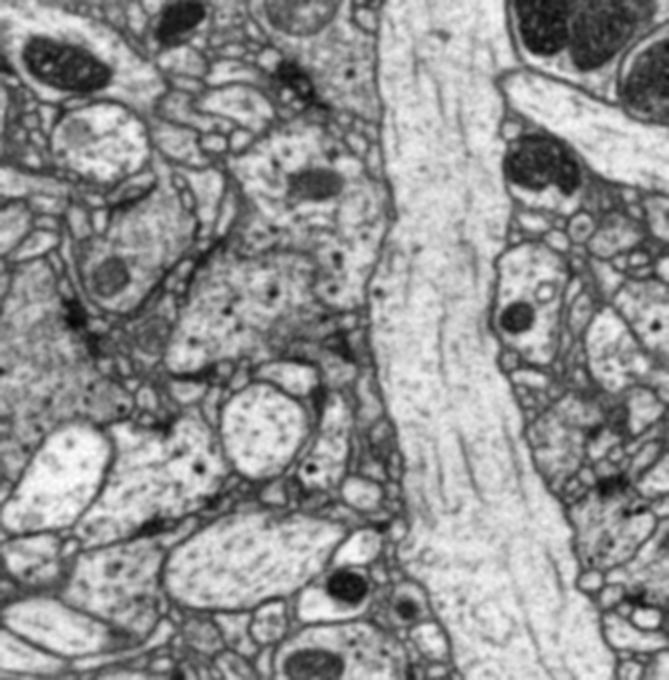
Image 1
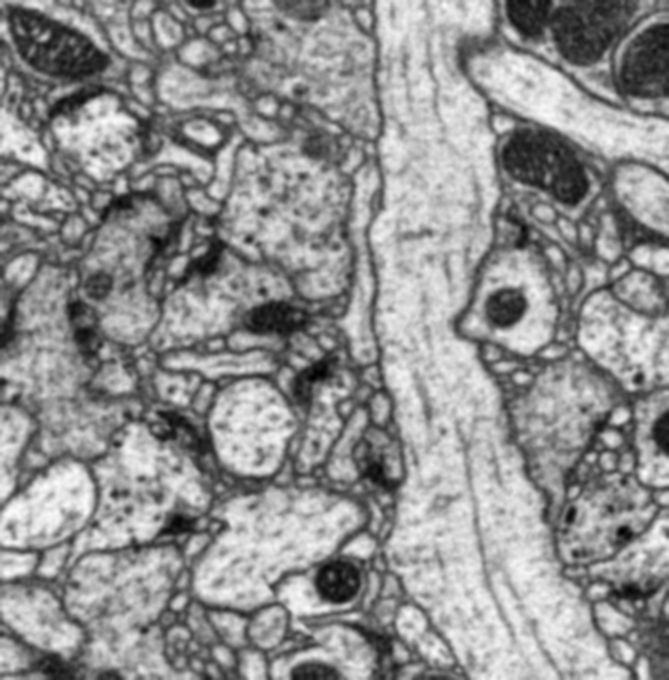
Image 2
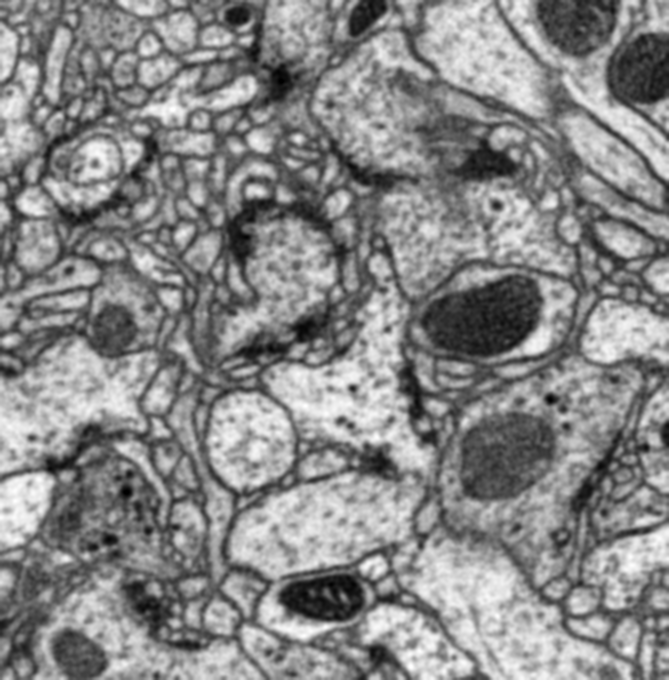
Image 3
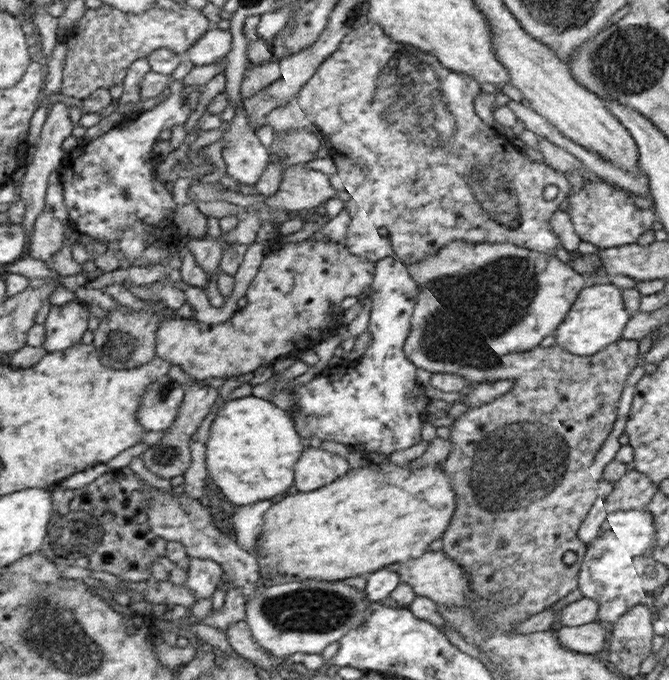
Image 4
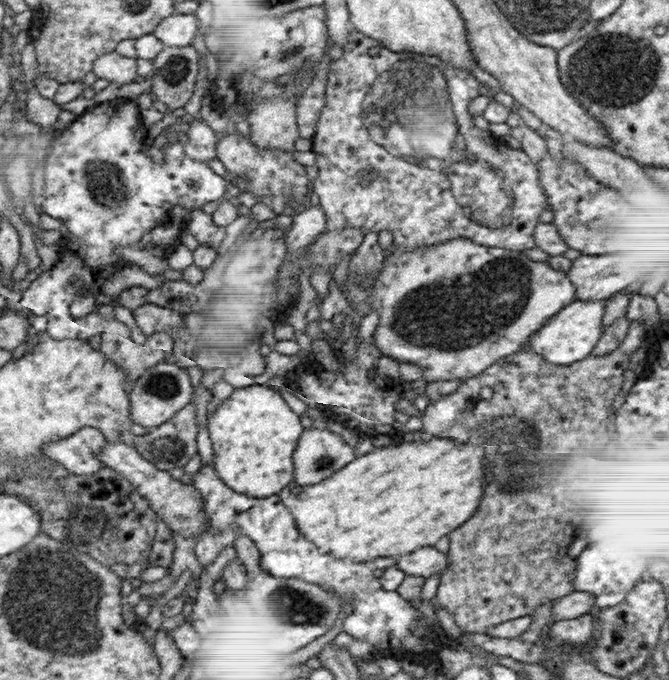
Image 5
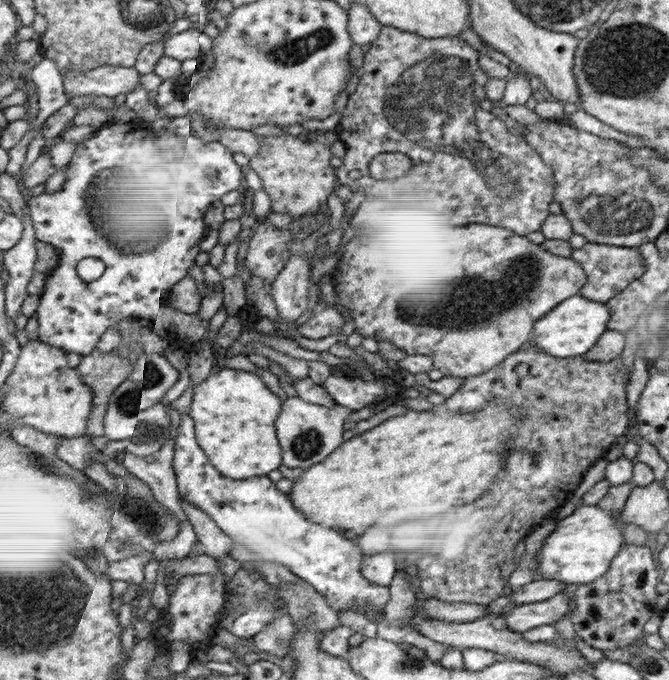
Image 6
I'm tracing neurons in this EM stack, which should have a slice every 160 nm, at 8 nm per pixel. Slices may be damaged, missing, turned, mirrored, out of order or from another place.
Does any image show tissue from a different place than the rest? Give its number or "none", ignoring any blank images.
none

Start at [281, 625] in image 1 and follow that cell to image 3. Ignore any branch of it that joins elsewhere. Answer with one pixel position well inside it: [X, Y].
[242, 587]

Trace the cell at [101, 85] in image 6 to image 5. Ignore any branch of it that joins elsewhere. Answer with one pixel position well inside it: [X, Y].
[113, 67]

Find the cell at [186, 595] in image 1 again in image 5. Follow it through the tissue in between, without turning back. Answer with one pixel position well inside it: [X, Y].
[399, 497]

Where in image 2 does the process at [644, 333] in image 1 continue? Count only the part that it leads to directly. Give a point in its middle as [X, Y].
[641, 290]

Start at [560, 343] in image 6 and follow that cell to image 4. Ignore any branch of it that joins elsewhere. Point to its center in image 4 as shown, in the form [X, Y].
[598, 319]

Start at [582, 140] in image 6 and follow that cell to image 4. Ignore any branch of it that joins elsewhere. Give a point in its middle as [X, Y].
[602, 215]

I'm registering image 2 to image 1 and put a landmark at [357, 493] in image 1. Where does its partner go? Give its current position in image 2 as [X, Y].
[350, 484]

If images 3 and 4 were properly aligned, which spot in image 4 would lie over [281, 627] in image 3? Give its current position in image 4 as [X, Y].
[289, 638]

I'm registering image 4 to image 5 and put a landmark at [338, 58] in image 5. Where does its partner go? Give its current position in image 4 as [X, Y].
[345, 50]

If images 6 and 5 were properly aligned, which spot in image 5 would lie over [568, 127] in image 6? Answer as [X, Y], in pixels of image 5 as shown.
[550, 137]

